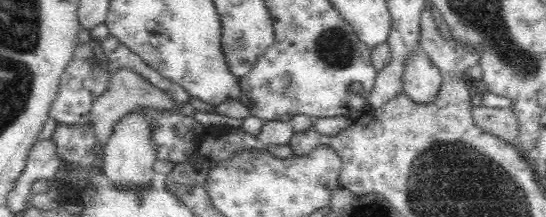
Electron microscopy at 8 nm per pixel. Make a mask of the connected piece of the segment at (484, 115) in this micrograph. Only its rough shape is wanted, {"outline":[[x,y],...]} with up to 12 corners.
{"outline":[[474,105],[473,123],[507,141],[518,140],[518,119],[508,108]]}

